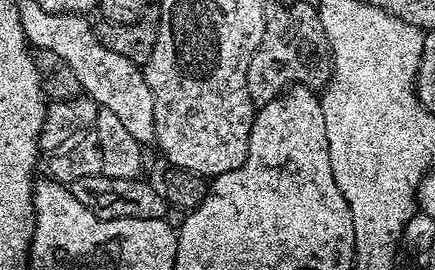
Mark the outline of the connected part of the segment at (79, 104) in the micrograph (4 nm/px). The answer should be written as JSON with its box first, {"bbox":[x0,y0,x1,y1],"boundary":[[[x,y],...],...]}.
{"bbox":[39,95,101,183],"boundary":[[[86,95],[48,104],[47,117],[43,120],[43,130],[39,136],[39,152],[45,165],[47,161],[46,172],[54,180],[70,183],[100,176],[101,151],[95,134],[96,112],[95,102]]]}

